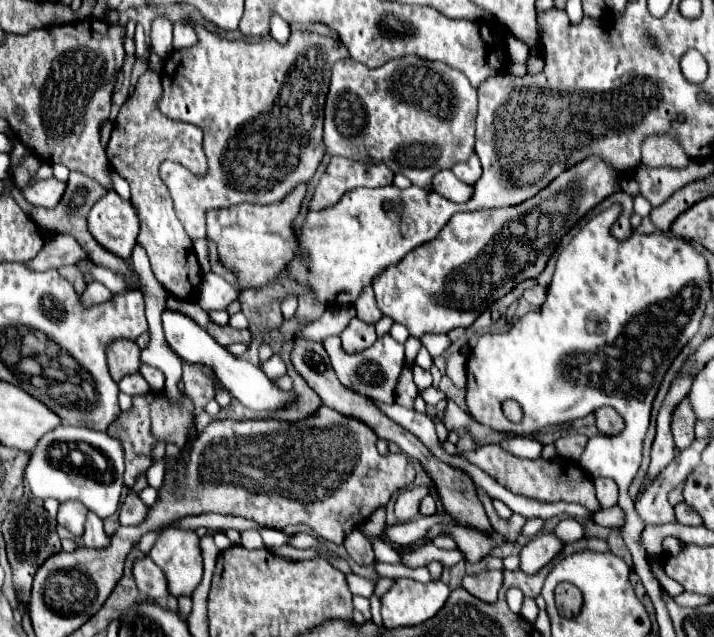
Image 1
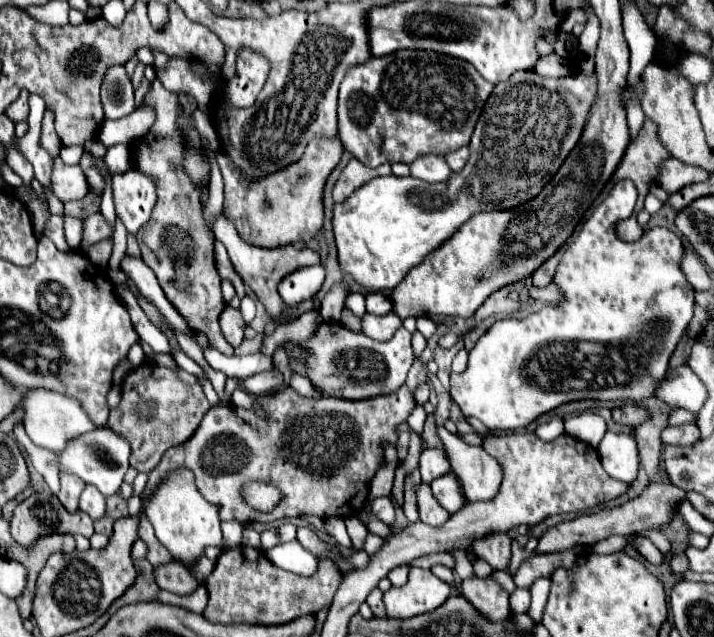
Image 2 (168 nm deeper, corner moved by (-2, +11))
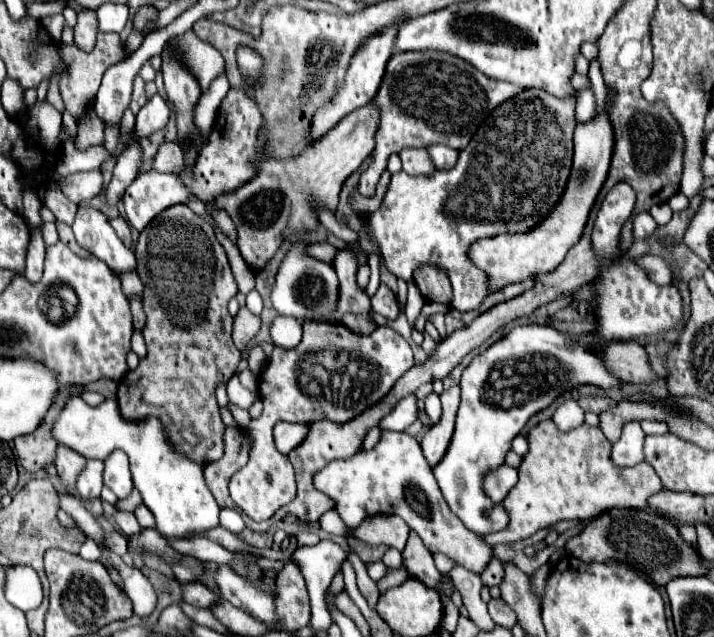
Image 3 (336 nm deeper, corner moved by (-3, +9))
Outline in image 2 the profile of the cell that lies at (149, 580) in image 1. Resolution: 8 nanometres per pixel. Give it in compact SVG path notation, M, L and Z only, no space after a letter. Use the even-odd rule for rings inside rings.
M174 561L154 567L154 579L158 581L160 589L166 589L178 595L188 595L198 587L192 573Z

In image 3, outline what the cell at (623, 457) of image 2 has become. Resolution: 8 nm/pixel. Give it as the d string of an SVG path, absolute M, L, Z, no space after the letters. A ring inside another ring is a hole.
M629 421L623 425L621 439L613 445L611 459L619 467L633 467L635 463L643 461L643 441L645 433L639 421Z

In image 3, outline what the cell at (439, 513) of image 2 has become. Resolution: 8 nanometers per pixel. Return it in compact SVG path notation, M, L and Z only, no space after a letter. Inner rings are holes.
M383 431L371 451L361 449L349 459L331 461L313 475L313 487L335 501L335 511L347 527L357 527L365 517L373 515L399 515L431 553L443 553L453 559L455 565L475 575L481 575L493 559L493 549L449 511L419 441L405 431Z

